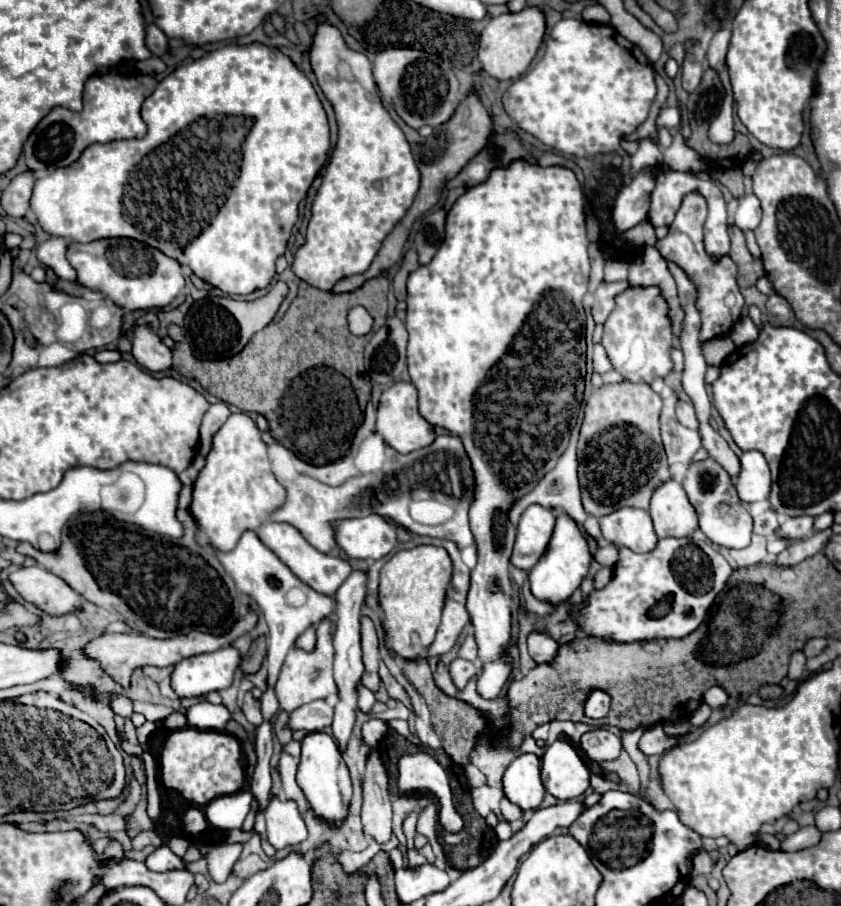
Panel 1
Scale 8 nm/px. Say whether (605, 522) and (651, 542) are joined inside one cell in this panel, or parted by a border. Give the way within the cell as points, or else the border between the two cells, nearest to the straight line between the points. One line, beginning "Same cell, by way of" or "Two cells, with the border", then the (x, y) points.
Same cell, by way of (624, 531), (646, 537)

